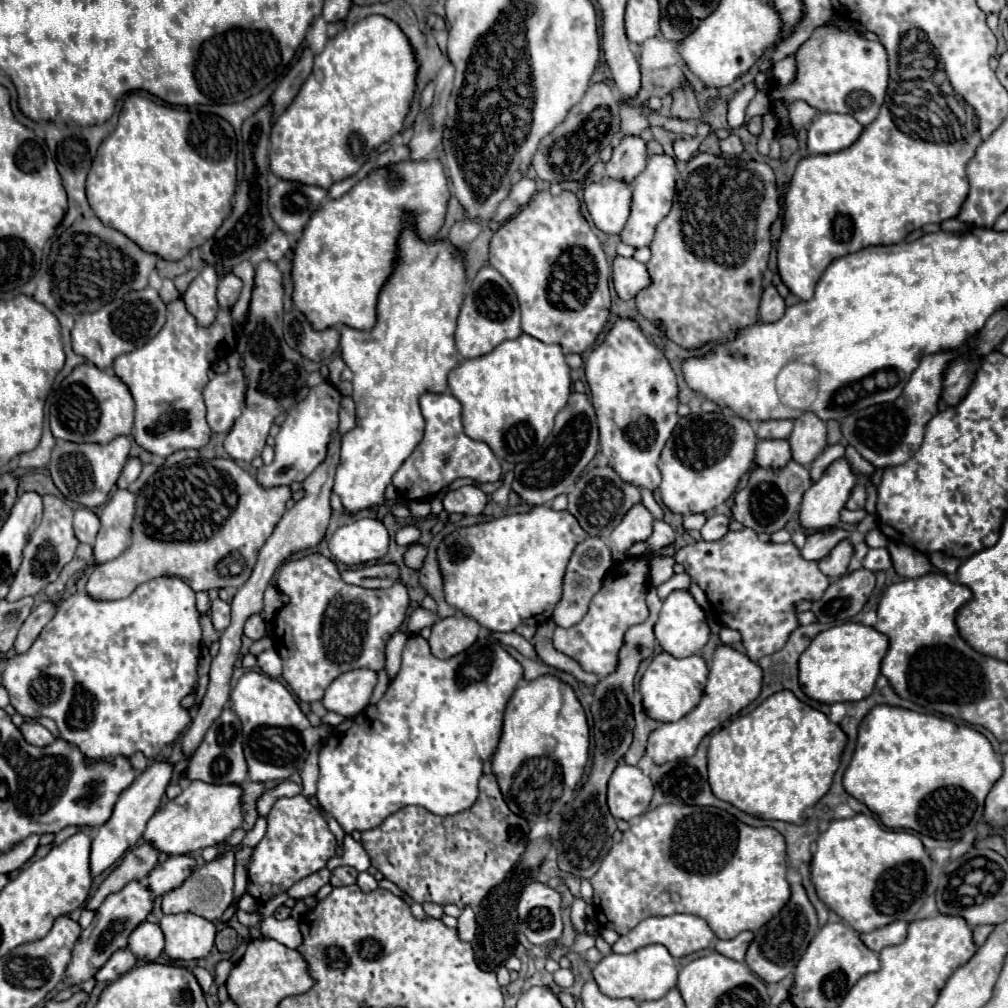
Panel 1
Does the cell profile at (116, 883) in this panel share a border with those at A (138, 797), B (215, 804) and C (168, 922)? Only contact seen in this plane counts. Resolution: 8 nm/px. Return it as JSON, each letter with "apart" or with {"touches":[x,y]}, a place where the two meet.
{"A":{"touches":[127,851]},"B":{"touches":[152,847]},"C":"apart"}

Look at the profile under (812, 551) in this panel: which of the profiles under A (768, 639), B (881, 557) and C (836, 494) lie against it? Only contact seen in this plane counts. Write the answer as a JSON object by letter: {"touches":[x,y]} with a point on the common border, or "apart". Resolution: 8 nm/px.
{"A":{"touches":[806,559]},"B":"apart","C":{"touches":[821,531]}}

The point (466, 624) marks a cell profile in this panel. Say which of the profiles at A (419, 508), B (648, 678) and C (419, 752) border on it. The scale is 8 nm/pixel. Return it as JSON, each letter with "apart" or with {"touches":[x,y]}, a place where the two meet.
{"A":"apart","B":"apart","C":{"touches":[450,656]}}

